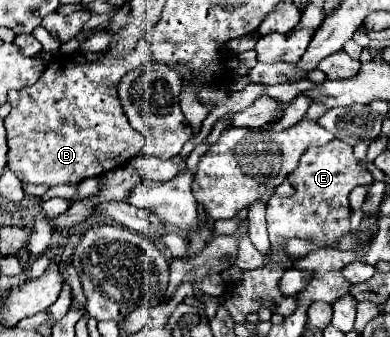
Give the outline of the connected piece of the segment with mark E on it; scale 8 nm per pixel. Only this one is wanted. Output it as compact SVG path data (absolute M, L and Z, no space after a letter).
M336 138L325 146L307 148L299 166L287 176L287 180L293 184L295 194L289 198L271 196L267 202L267 226L273 250L289 238L303 238L331 246L349 232L349 192L359 184L373 182L371 174L359 166L359 160L353 156L353 147Z

